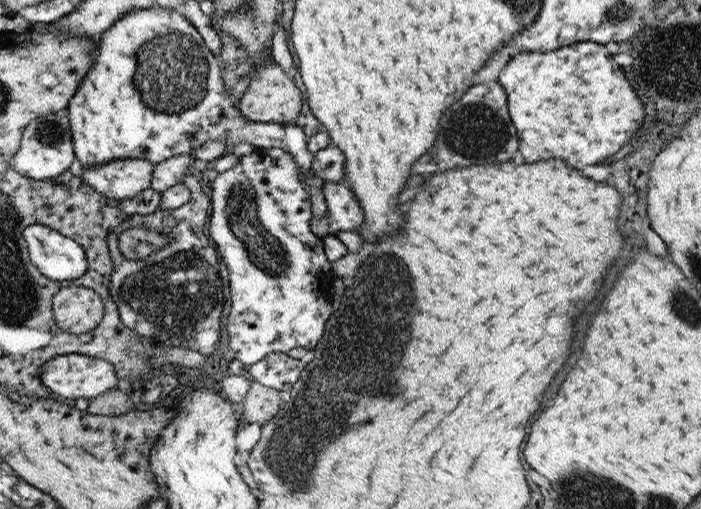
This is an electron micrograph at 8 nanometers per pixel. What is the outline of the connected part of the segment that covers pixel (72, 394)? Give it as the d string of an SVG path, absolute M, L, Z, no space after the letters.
M66 354L52 357L42 364L40 367L40 380L48 390L52 390L56 394L64 397L65 399L84 397L86 399L100 396L103 392L109 391L111 388L124 386L118 376L116 370L110 362L100 358L92 358L84 354Z

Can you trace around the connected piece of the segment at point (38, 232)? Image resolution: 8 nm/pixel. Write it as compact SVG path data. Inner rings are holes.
M42 224L24 228L28 256L34 266L50 280L74 280L88 272L86 251L62 233Z

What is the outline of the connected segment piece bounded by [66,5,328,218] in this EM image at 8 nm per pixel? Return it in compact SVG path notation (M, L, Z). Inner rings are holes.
M152 5L126 11L120 19L98 37L94 51L94 65L81 79L74 97L66 108L72 129L76 158L83 168L88 165L105 164L122 158L142 158L152 165L170 157L194 154L196 148L208 140L220 138L226 144L226 152L239 142L249 142L255 147L280 148L294 156L300 175L305 177L303 186L312 202L312 214L316 218L328 216L328 204L324 196L325 181L314 175L314 153L308 151L307 134L298 125L290 123L264 123L247 120L234 104L234 98L226 92L222 82L220 60L204 44L202 36L183 12Z

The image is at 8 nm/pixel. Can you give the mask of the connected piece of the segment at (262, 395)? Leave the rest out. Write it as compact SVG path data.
M251 380L244 400L243 418L250 424L257 422L263 426L280 410L282 401L276 389L266 387Z

